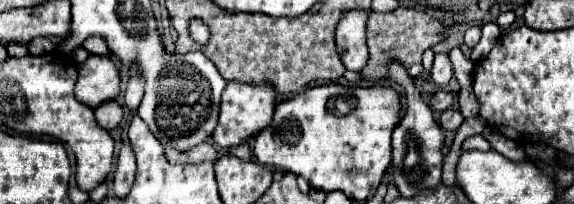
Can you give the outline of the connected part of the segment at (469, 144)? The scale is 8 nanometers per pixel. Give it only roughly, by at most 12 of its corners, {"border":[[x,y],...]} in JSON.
{"border":[[479,134],[463,143],[463,150],[488,151],[491,145]]}

